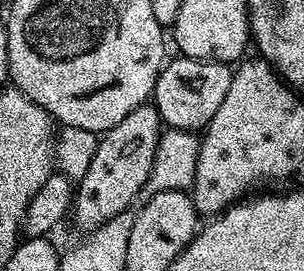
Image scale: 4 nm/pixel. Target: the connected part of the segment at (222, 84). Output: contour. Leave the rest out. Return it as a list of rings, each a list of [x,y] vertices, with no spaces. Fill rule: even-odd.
[[[170,57],[162,65],[161,74],[153,89],[152,105],[157,107],[162,123],[175,130],[204,131],[219,112],[219,104],[231,88],[233,70],[223,62],[207,62],[204,58]]]

